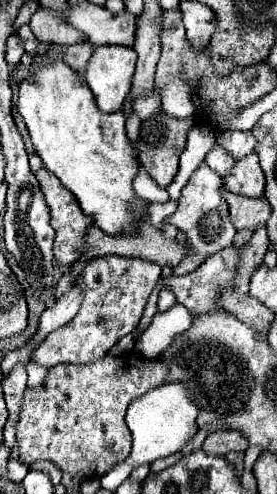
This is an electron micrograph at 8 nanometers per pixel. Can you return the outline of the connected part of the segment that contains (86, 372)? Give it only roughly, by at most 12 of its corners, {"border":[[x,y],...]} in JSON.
{"border":[[56,365],[26,389],[20,461],[100,477],[128,459],[128,403],[168,367]]}

